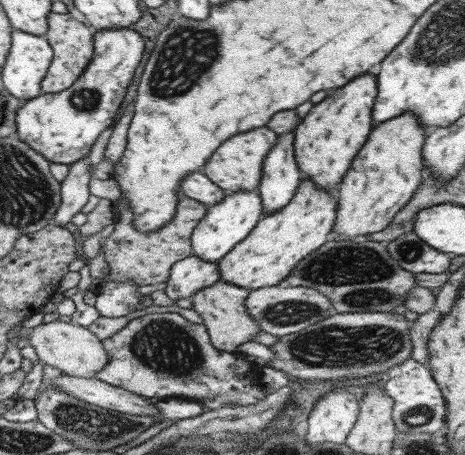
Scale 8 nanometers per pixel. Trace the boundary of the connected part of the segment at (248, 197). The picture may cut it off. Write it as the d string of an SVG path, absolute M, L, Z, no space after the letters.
M237 190L237 192L225 192L221 202L211 204L205 208L203 218L198 220L190 236L190 246L192 254L205 262L217 262L221 260L235 244L241 242L259 218L263 215L263 206L261 198L256 191L247 192L247 190Z

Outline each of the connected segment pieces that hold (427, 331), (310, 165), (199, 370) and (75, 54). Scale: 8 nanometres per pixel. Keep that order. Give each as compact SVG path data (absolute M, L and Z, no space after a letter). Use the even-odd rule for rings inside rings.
M436 308L425 312L423 315L418 315L418 318L410 324L410 339L412 345L412 352L410 358L415 362L428 367L429 352L428 339L431 335L432 329L436 326L442 318L441 313Z
M365 72L347 81L347 86L343 84L327 92L321 102L311 107L293 131L293 156L301 177L305 176L325 192L335 193L373 126L370 113L376 92L375 75Z
M151 313L131 320L111 338L104 339L103 349L106 351L107 364L95 374L113 387L120 387L146 398L157 397L161 400L180 397L201 404L204 410L219 410L227 406L251 406L266 397L265 389L259 382L260 368L247 362L244 356L216 350L209 341L203 324L191 324L178 313Z
M50 13L47 15L47 30L43 34L52 50L52 59L41 78L41 93L61 92L69 88L75 80L81 76L91 56L93 56L93 36L95 30L89 27L86 22L75 20L69 14Z

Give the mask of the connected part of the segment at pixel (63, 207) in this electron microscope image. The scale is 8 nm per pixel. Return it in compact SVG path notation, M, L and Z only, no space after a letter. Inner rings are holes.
M87 156L69 164L69 172L60 182L59 207L55 210L54 217L51 220L55 226L63 228L88 202L88 186L91 176L92 172L89 171Z

